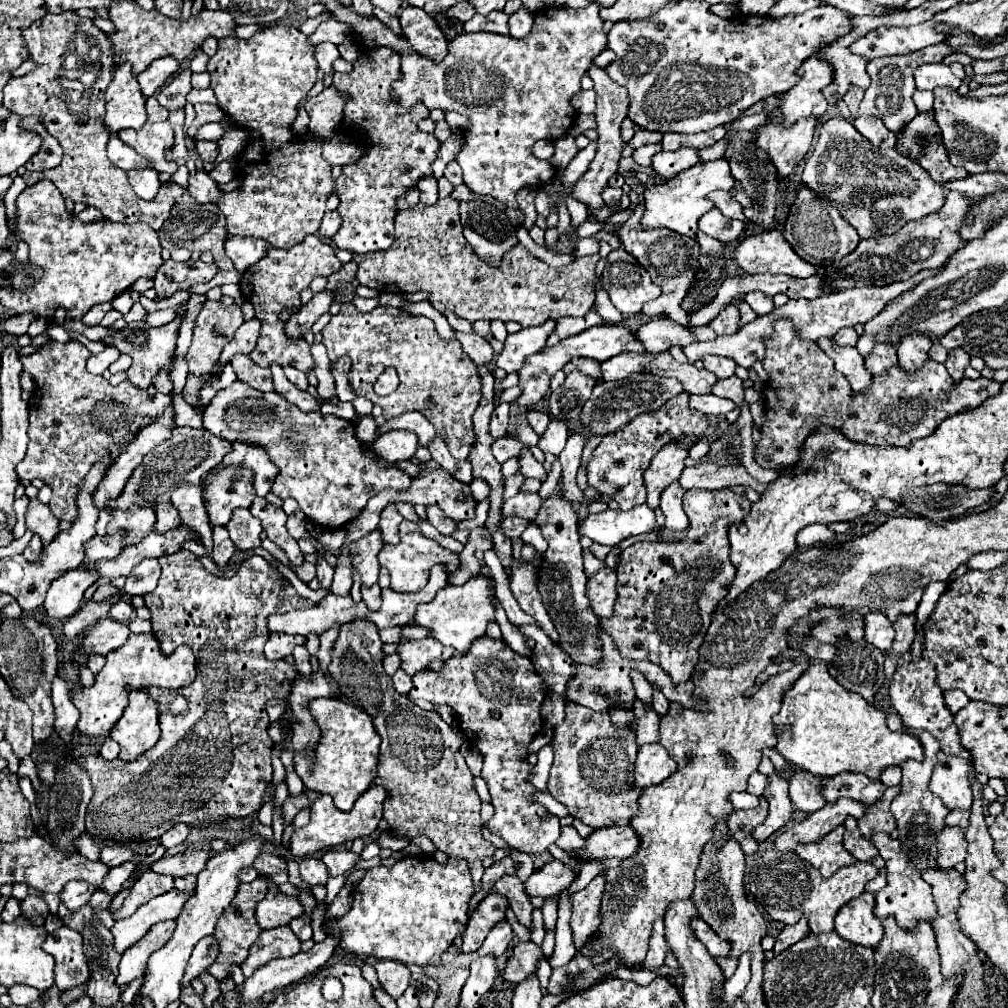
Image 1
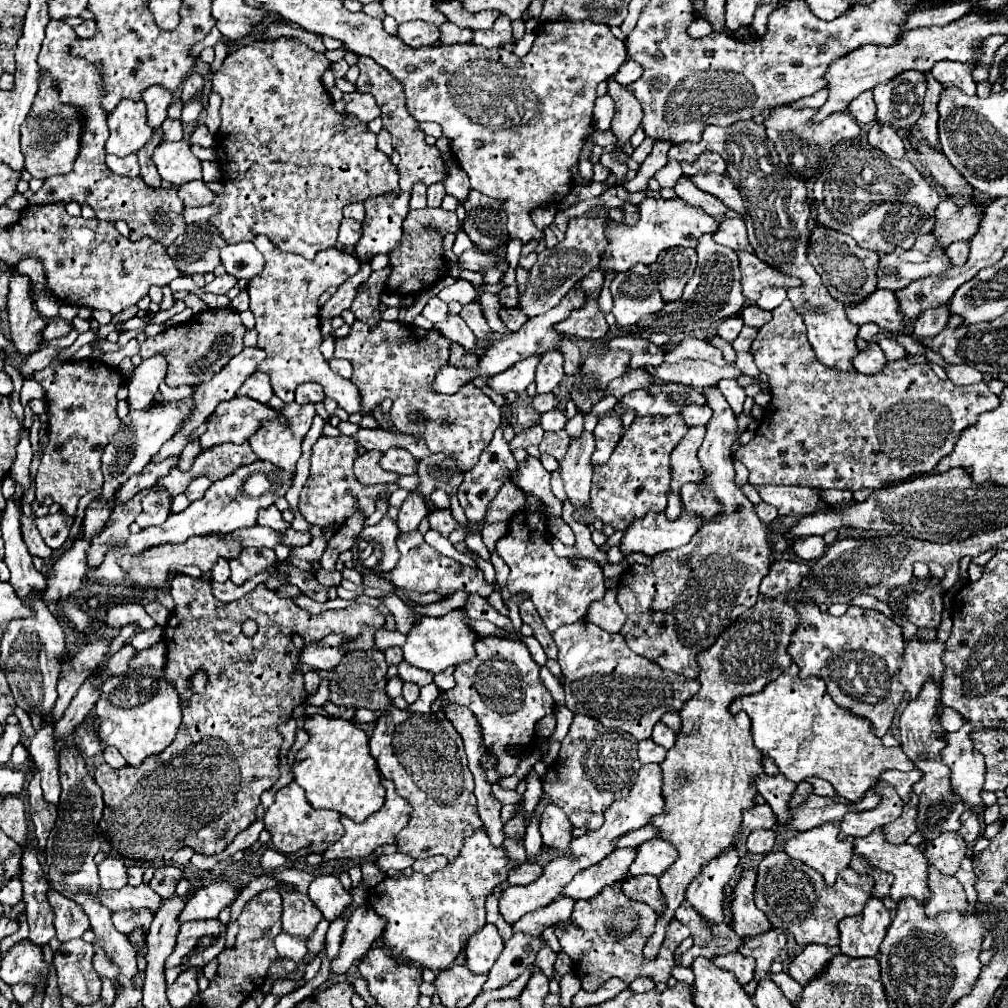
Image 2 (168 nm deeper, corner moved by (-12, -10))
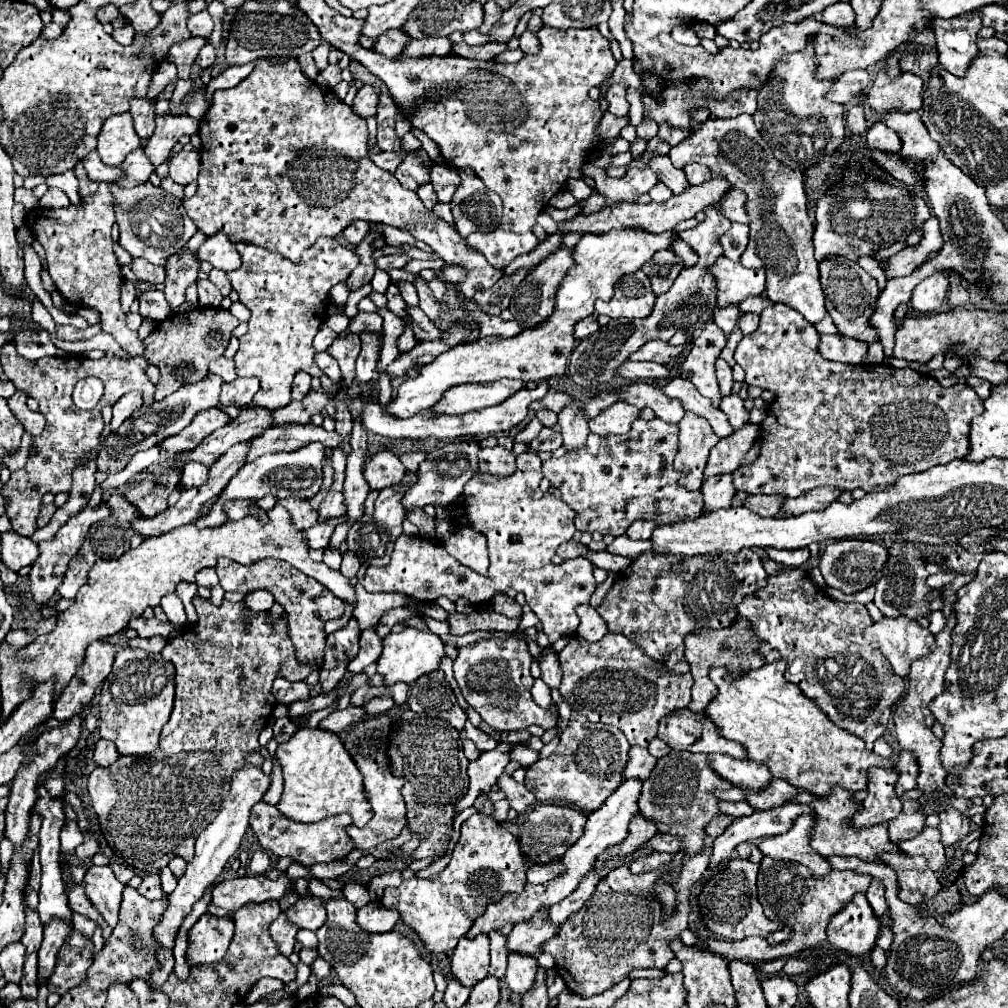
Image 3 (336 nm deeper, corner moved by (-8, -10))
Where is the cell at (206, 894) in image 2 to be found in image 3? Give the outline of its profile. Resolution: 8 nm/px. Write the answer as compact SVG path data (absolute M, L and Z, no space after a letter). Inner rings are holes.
M264 875L236 877L236 879L230 879L230 881L216 883L212 887L210 905L222 907L226 911L236 911L250 901L256 901L256 903L262 903L262 901L268 901L268 899L278 901L288 889L290 889L290 881L288 881L286 875L282 875L276 881L272 881Z

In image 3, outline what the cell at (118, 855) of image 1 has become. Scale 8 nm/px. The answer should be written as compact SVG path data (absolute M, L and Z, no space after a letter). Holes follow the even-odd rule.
M92 865L84 877L84 883L86 883L88 899L98 907L98 911L110 923L110 927L115 927L118 923L118 909L120 909L124 885L116 879L112 867Z

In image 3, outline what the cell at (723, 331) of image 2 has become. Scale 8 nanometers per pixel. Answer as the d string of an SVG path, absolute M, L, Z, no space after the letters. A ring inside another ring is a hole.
M734 305L734 307L722 307L722 309L718 309L718 311L714 313L714 323L728 335L728 333L736 327L738 317L740 317L738 305Z

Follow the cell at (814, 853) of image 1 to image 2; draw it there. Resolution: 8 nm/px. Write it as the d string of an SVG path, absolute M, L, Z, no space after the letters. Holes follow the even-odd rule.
M824 823L822 827L796 833L782 849L794 859L816 869L824 877L826 885L834 885L836 875L848 867L852 859L852 843L854 839L850 837L838 839L836 823Z

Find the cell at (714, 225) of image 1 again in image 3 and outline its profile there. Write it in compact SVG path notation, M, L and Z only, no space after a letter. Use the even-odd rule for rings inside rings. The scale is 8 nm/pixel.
M732 223L730 229L720 237L720 245L724 247L724 255L732 261L738 261L748 243L748 225Z

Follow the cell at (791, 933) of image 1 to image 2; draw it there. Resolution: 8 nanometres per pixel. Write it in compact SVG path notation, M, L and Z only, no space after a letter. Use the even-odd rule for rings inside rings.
M812 943L798 957L792 959L790 977L804 987L810 979L816 979L818 975L822 975L822 971L826 969L826 963L830 963L830 959L838 953L840 953L840 947L822 947Z

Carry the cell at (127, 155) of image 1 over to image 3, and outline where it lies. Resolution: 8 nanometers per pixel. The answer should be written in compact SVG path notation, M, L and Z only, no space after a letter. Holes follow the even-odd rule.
M92 151L84 157L84 167L92 181L118 181L124 175L124 171L120 167L110 167L110 165L102 163L98 151Z

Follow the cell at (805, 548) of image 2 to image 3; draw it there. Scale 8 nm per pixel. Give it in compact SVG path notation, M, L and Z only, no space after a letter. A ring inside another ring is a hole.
M804 547L804 549L794 549L794 551L778 551L778 549L766 549L768 551L768 557L784 567L800 567L804 565L808 559L810 559L810 551Z

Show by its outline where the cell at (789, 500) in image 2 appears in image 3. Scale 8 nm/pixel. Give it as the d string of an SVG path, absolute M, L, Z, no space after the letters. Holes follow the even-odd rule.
M816 487L796 499L786 497L782 501L780 511L790 513L790 515L800 515L806 511L824 511L838 495L840 495L840 491L836 487Z

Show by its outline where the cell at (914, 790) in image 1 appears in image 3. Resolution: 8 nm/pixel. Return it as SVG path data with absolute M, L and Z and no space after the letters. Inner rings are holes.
M966 573L966 575L958 575L948 587L944 587L944 601L946 601L946 607L942 609L948 623L946 623L946 629L942 633L936 635L936 651L926 655L926 659L918 659L912 663L910 667L910 675L908 675L908 689L904 693L904 697L898 701L896 705L896 711L894 711L894 723L896 723L896 739L900 743L902 749L910 751L914 755L914 759L918 761L918 767L920 767L920 773L918 773L918 789L922 791L922 797L920 797L920 807L922 807L922 813L924 815L932 815L932 813L940 813L942 809L946 807L954 807L958 811L962 811L966 817L972 817L972 809L974 809L974 803L972 799L964 799L964 797L956 797L954 791L946 785L946 769L942 767L940 759L938 759L938 751L942 747L940 739L932 733L932 725L934 725L934 715L932 711L928 709L928 703L940 695L944 691L944 673L950 665L950 645L952 645L952 639L950 639L950 631L954 627L954 609L952 609L952 603L956 599L956 591L960 587L964 587L966 583L970 583L970 579L974 579L974 573Z

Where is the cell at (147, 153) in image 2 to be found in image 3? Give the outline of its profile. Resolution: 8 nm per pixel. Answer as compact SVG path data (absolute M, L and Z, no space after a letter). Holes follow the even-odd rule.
M158 115L156 117L156 131L144 145L146 157L150 159L150 163L154 167L162 165L168 159L174 143L186 133L190 133L190 135L198 133L198 129L200 129L198 121L188 115L182 115L182 117L176 117L176 115L160 117Z

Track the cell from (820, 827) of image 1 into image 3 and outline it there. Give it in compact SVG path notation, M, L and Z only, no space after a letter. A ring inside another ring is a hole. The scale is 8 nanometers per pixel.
M868 769L867 797L862 802L861 809L846 825L856 829L872 827L878 823L888 823L902 811L902 803L894 793L894 783L898 779L896 769Z

